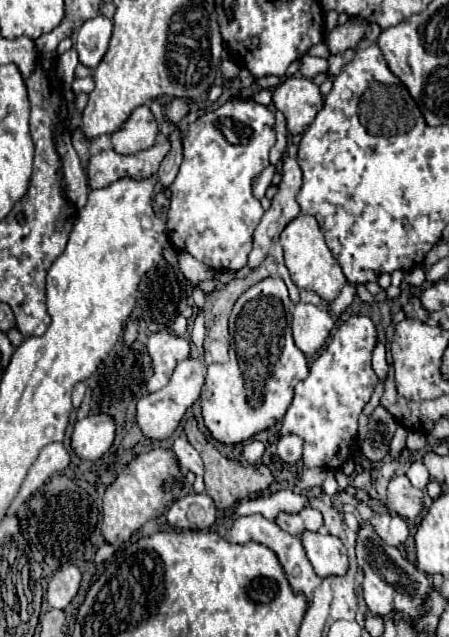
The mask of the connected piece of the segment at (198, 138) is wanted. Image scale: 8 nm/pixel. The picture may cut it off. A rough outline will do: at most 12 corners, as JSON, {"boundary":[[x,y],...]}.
{"boundary":[[236,97],[190,123],[168,237],[248,263],[274,113]]}

